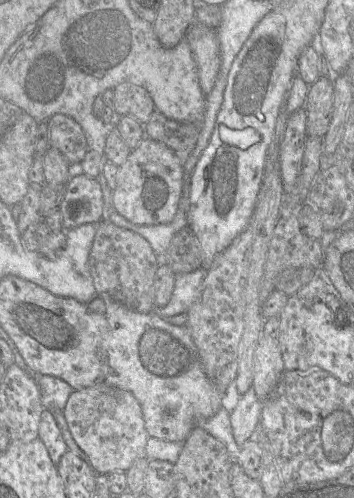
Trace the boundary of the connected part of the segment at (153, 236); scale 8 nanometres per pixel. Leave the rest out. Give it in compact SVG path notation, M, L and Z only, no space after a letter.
M184 192L174 218L165 224L135 225L116 211L111 212L107 220L142 236L148 241L154 253L159 255L167 249L174 234L188 225L188 194Z

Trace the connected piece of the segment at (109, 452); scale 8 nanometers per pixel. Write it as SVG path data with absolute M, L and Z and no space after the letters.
M96 384L74 390L66 403L63 414L74 440L86 453L90 466L97 474L126 472L137 459L145 456L149 435L145 428L140 403L130 391L108 384Z

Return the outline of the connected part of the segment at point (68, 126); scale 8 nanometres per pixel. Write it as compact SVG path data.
M55 114L47 123L49 146L59 150L70 165L80 165L89 149L81 126L65 114Z

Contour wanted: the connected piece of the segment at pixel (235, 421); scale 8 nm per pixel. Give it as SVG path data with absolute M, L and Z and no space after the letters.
M251 386L246 393L240 396L231 412L232 435L240 449L259 427L262 403Z

